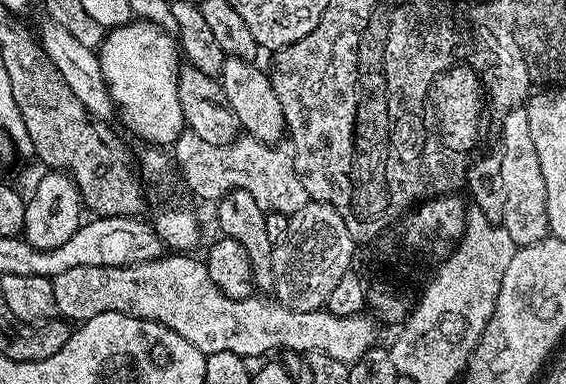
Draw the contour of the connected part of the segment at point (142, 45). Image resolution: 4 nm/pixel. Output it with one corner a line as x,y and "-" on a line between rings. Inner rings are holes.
132,20
126,22
124,26
117,26
106,31
102,46
98,47
99,69
103,71
103,82
107,86
107,92
115,103
115,109
118,117
123,117
123,122
139,138
144,138
144,143
150,144
155,148
167,148
174,144
185,129
183,117
181,116
180,101
177,100
177,80
179,79
179,67
181,65
181,54
177,49
176,41
168,31
162,30
160,26
154,26
142,20

